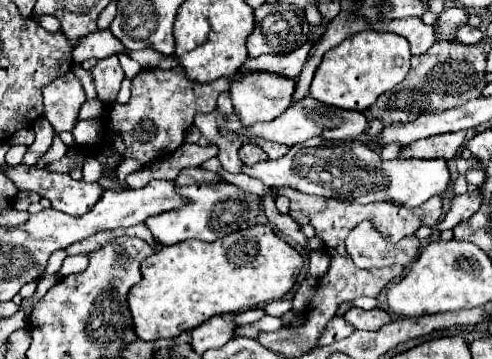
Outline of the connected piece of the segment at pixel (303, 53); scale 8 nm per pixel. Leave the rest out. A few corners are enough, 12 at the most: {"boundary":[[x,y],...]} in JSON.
{"boundary":[[312,43],[288,55],[248,59],[238,73],[298,77]]}

